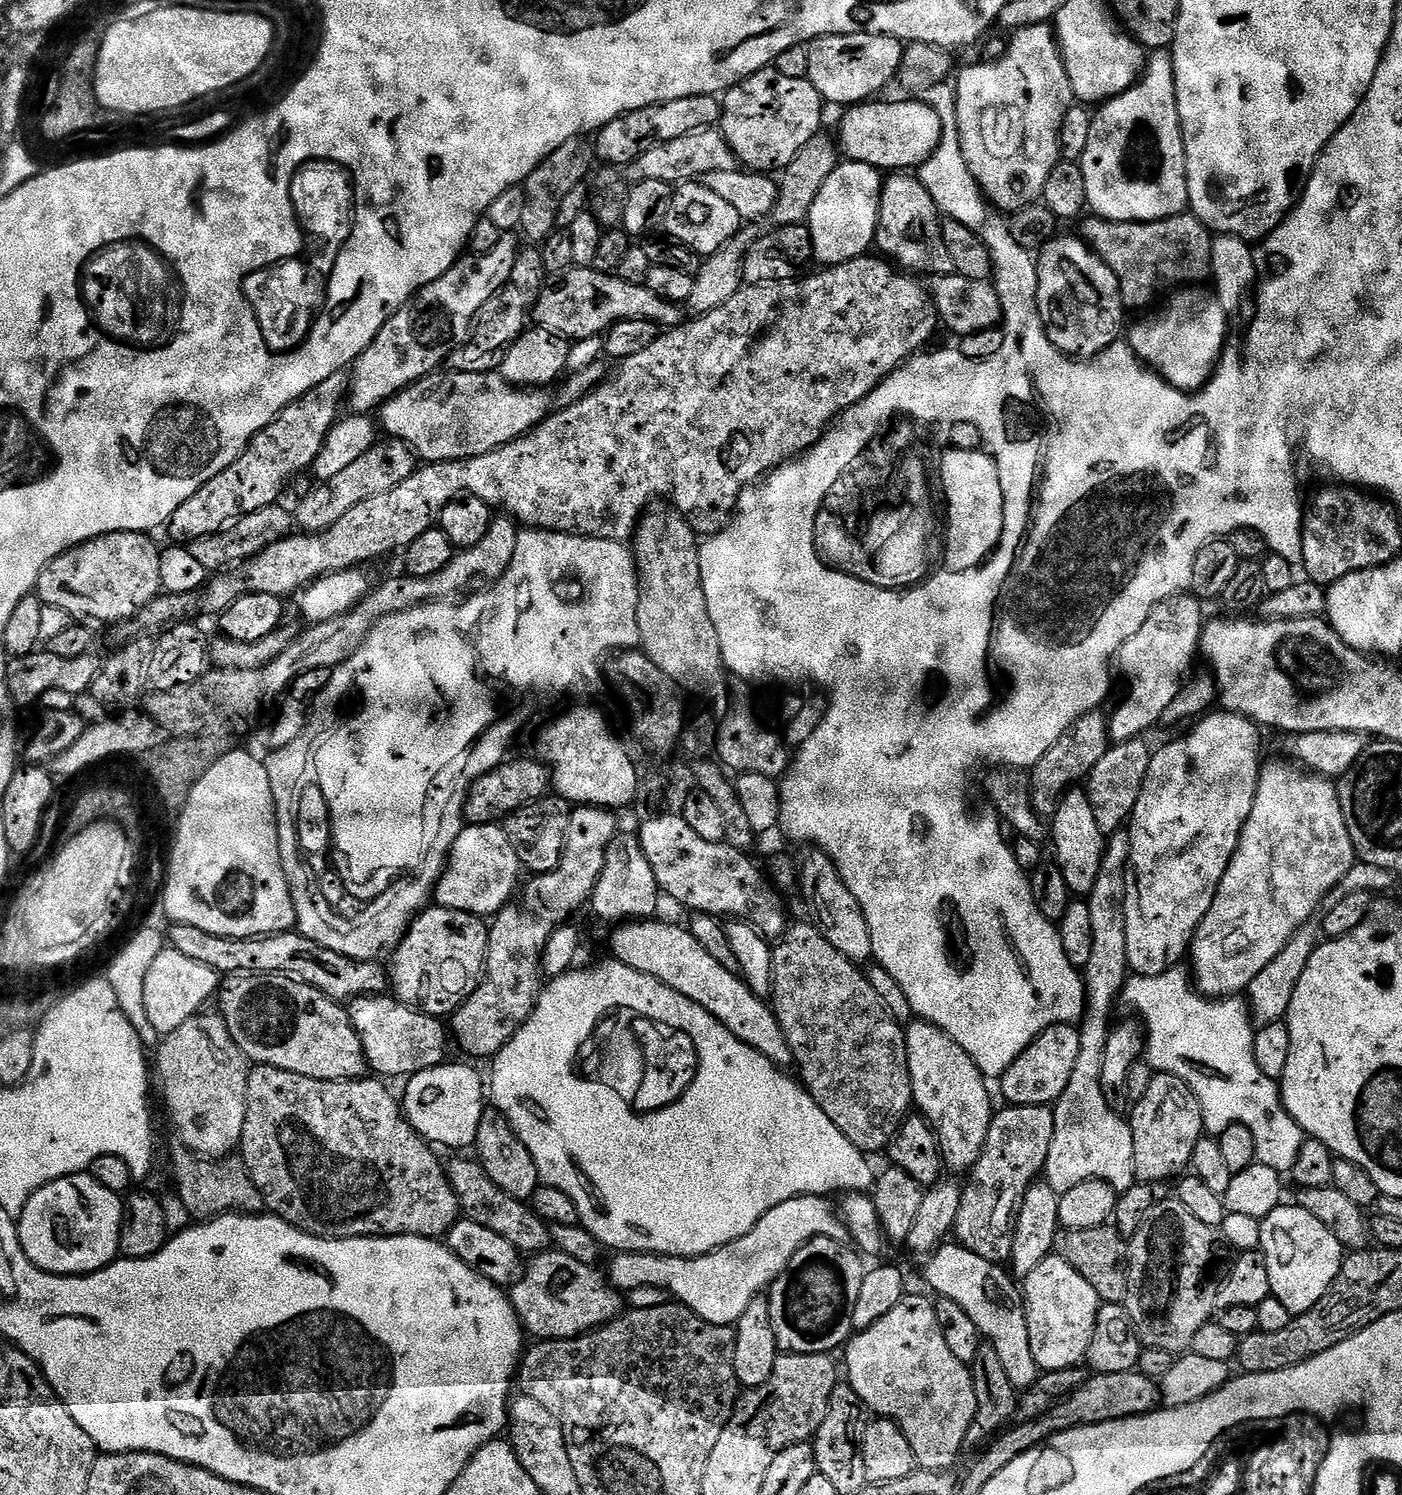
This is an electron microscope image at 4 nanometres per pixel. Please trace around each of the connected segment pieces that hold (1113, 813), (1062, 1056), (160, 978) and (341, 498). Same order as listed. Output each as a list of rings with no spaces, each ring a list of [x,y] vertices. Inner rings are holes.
[[[1137,738],[1121,744],[1113,743],[1102,762],[1098,762],[1098,766],[1094,766],[1094,770],[1088,775],[1086,791],[1090,806],[1094,806],[1098,830],[1105,834],[1119,832],[1131,821],[1138,794],[1142,794],[1142,786],[1146,782],[1146,770],[1150,770],[1152,761],[1153,749],[1148,748],[1146,741],[1147,739]]]
[[[1055,1024],[1054,1027],[1045,1030],[1037,1040],[1030,1042],[1030,1046],[1026,1046],[1026,1050],[1022,1050],[1022,1054],[1018,1054],[1018,1058],[1014,1058],[1014,1062],[1005,1070],[1004,1075],[999,1077],[1000,1092],[1008,1099],[1005,1101],[1009,1105],[1018,1106],[1055,1105],[1070,1082],[1070,1074],[1074,1074],[1074,1062],[1078,1062],[1079,1049],[1080,1033],[1073,1025]]]
[[[166,946],[152,963],[144,983],[144,1005],[151,1025],[160,1036],[173,1033],[203,1009],[204,1002],[217,993],[221,982],[220,974],[213,968]]]
[[[391,438],[381,439],[372,445],[362,458],[356,459],[346,470],[341,470],[335,478],[317,483],[316,489],[294,508],[294,524],[297,529],[308,534],[315,534],[334,526],[346,510],[358,506],[358,502],[366,502],[366,498],[374,498],[378,494],[386,494],[386,490],[394,490],[398,482],[406,482],[410,474],[418,467],[418,457],[409,444]],[[384,440],[384,441],[383,441]]]

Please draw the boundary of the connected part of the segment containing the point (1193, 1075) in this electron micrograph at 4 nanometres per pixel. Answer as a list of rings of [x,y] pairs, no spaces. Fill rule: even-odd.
[[[1177,966],[1157,976],[1129,975],[1124,981],[1122,1000],[1129,1004],[1137,1017],[1144,1016],[1142,1027],[1146,1033],[1146,1060],[1157,1073],[1168,1072],[1182,1078],[1198,1098],[1202,1122],[1207,1135],[1218,1138],[1230,1126],[1241,1124],[1254,1134],[1256,1159],[1281,1174],[1291,1173],[1298,1162],[1298,1150],[1306,1139],[1304,1132],[1290,1118],[1280,1097],[1280,1085],[1266,1078],[1254,1062],[1254,1021],[1247,1003],[1240,998],[1205,998],[1196,991],[1194,981],[1183,967]]]

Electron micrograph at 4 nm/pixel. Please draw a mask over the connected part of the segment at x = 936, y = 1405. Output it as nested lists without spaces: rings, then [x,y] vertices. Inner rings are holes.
[[[907,1308],[890,1310],[886,1318],[849,1339],[848,1357],[844,1360],[848,1367],[846,1380],[869,1413],[895,1420],[902,1434],[906,1434],[906,1442],[910,1442],[921,1469],[942,1472],[951,1469],[956,1455],[965,1451],[966,1434],[970,1422],[974,1422],[978,1398],[974,1398],[971,1367],[959,1361],[953,1351],[944,1348],[942,1356],[908,1356],[927,1350],[924,1327],[930,1320],[924,1317],[922,1309]]]

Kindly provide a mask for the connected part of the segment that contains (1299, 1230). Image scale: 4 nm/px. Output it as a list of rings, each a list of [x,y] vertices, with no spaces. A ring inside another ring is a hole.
[[[1281,1203],[1272,1213],[1260,1220],[1260,1246],[1259,1251],[1264,1253],[1266,1258],[1266,1270],[1270,1270],[1270,1290],[1271,1296],[1278,1298],[1286,1310],[1290,1310],[1292,1317],[1306,1314],[1310,1306],[1318,1306],[1318,1301],[1322,1299],[1322,1294],[1330,1290],[1334,1278],[1338,1278],[1338,1270],[1342,1266],[1346,1249],[1340,1245],[1338,1238],[1318,1222],[1310,1210],[1302,1210],[1295,1203]]]

